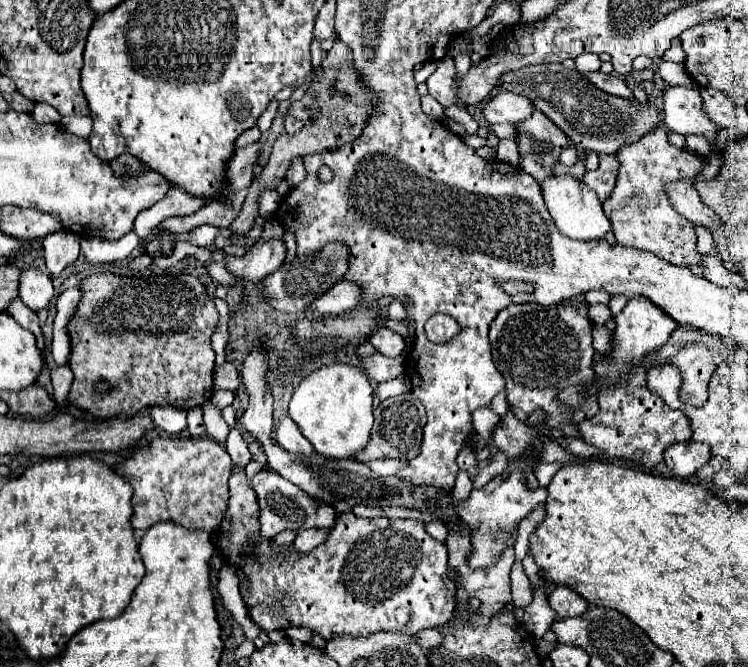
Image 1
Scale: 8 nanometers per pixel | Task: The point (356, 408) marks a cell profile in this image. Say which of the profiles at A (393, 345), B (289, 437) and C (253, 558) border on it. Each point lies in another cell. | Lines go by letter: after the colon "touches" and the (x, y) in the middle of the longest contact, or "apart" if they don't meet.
A: apart
B: touches (301, 432)
C: apart

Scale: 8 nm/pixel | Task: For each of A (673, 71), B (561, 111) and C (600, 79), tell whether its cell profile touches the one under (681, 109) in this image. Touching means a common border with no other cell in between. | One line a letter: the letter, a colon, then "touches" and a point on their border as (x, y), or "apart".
A: touches (682, 84)
B: touches (661, 115)
C: apart

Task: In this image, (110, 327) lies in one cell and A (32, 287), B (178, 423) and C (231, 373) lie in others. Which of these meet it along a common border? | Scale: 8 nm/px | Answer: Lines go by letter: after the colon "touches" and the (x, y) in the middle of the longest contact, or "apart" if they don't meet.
A: apart
B: touches (168, 405)
C: touches (212, 378)

